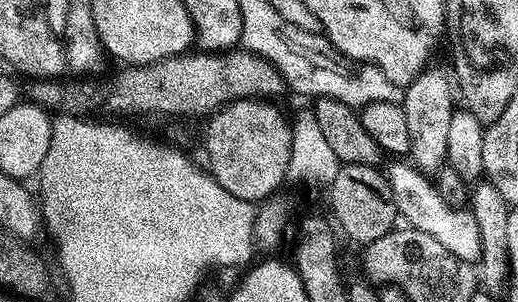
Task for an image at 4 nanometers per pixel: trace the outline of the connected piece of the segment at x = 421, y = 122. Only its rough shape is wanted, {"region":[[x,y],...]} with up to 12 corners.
{"region":[[425,68],[402,92],[410,160],[425,174],[448,158],[454,80]]}

